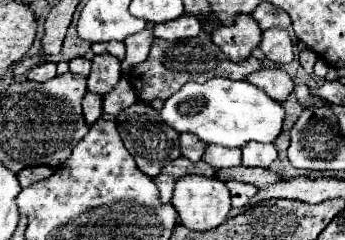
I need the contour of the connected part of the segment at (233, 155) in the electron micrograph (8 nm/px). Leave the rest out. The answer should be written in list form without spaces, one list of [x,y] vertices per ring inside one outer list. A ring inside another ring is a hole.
[[[207,145],[203,161],[215,169],[241,165],[241,149],[237,147],[223,147],[223,145]]]

